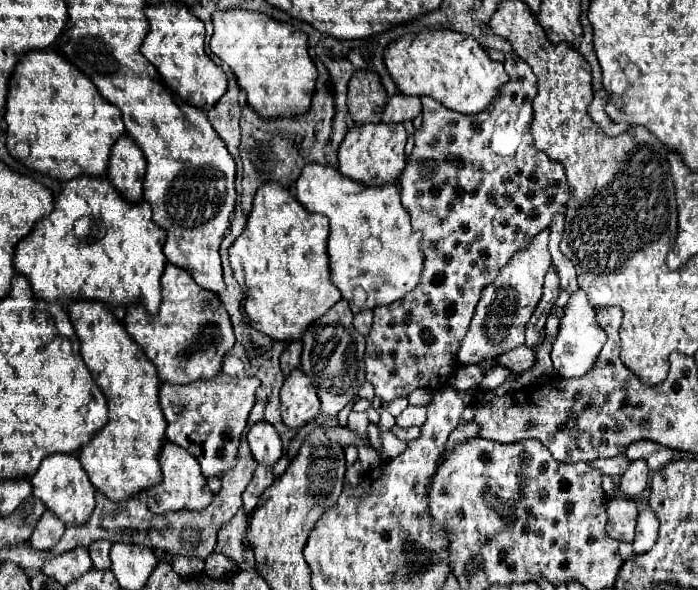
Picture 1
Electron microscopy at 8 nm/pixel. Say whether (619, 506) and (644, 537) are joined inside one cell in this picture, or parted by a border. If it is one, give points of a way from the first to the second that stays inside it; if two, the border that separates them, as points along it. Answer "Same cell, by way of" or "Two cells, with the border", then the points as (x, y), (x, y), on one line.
Two cells, with the border (632, 543), (635, 539), (637, 518), (640, 512), (640, 507), (642, 505)

